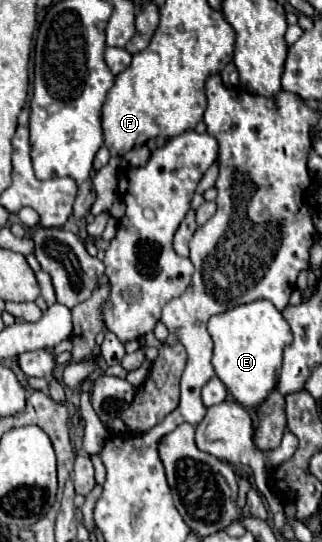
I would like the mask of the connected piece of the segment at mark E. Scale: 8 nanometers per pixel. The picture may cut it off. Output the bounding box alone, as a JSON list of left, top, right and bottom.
[208,300,292,408]

